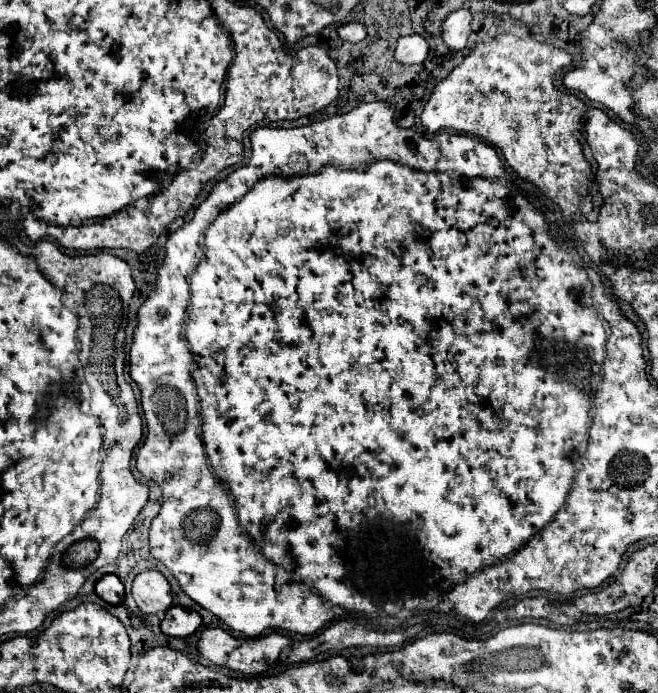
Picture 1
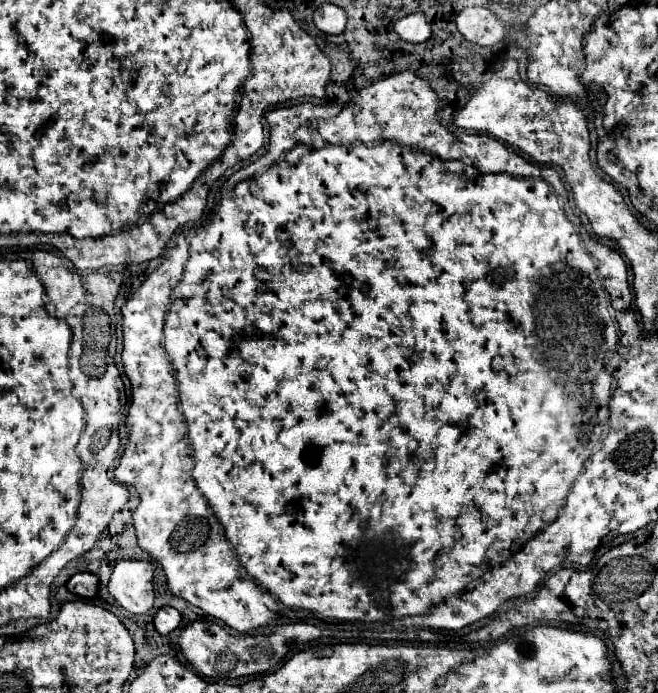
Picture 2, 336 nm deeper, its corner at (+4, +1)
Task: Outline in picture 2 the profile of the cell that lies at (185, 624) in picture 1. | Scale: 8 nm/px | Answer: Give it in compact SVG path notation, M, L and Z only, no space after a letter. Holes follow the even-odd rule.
M162 607L154 615L154 627L160 635L172 633L180 625L180 613L174 607Z

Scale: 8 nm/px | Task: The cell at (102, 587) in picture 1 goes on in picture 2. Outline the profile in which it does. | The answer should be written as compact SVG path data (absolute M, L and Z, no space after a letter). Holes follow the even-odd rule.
M76 573L74 577L70 577L66 587L70 593L74 593L78 597L92 599L98 591L98 577L92 573Z

